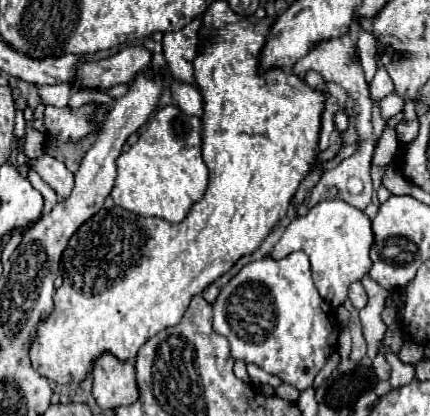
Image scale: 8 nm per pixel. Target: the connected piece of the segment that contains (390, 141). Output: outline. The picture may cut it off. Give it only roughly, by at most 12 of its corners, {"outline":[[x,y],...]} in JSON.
{"outline":[[402,113],[388,121],[376,143],[374,165],[394,163],[398,139],[394,125]]}

